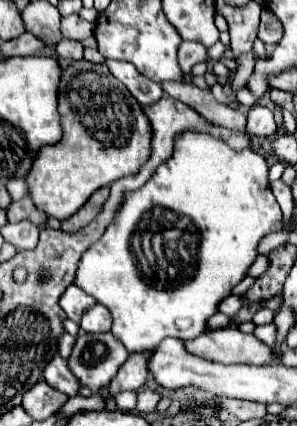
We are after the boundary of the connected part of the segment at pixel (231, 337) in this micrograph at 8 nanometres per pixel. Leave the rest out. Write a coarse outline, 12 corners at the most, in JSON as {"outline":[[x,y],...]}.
{"outline":[[219,328],[185,342],[221,364],[273,364],[281,358],[255,334]]}

